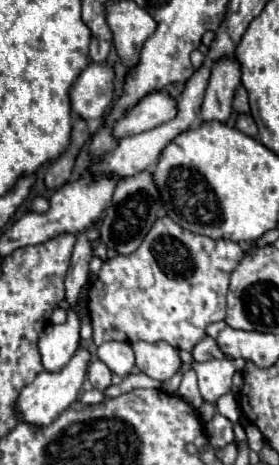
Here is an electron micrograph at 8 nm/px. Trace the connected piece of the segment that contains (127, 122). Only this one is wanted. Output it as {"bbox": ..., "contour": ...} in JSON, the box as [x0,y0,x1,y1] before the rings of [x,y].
{"bbox":[113,91,177,139],"contour":[[[155,91],[145,95],[139,105],[131,107],[113,127],[113,135],[117,139],[129,137],[129,135],[139,135],[143,131],[151,131],[177,115],[177,99],[171,97],[169,93]]]}

